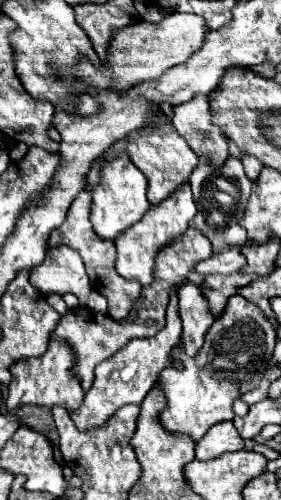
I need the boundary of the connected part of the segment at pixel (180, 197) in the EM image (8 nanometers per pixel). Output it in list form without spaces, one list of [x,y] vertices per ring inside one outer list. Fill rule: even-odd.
[[[190,185],[180,187],[174,191],[168,199],[164,199],[160,205],[154,205],[148,209],[148,213],[130,229],[126,229],[114,243],[118,249],[118,259],[116,259],[116,271],[128,279],[128,281],[138,281],[142,287],[148,287],[154,281],[154,269],[156,269],[156,257],[164,245],[168,245],[174,239],[180,239],[196,215],[196,207],[192,201],[192,191]]]

